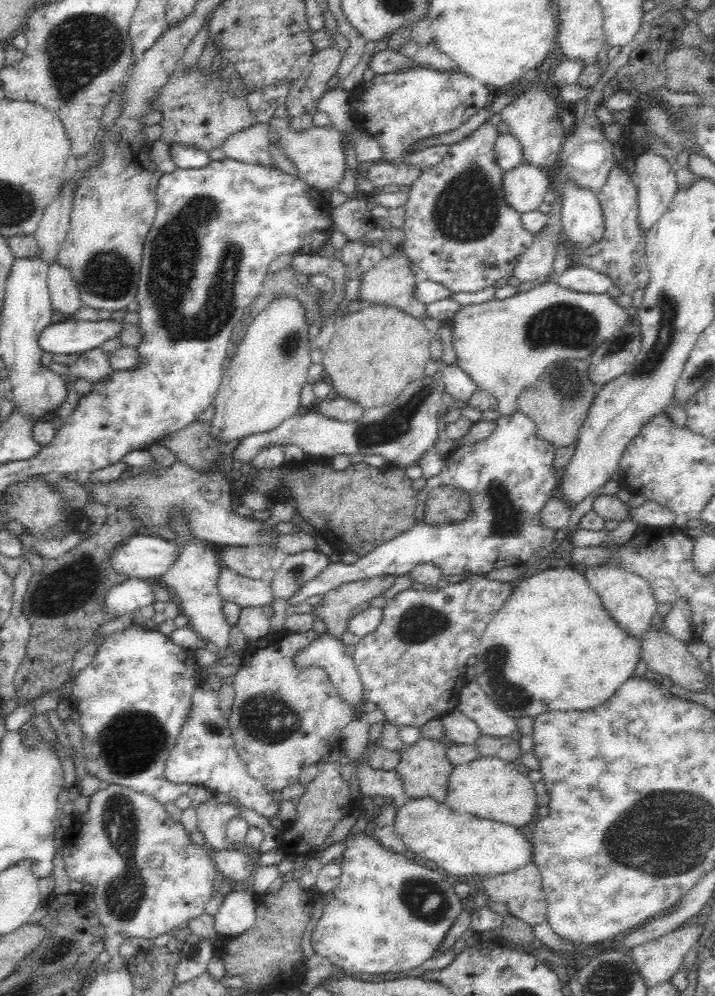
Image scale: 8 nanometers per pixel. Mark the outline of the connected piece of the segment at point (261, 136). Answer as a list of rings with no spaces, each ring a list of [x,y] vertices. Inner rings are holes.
[[[256,123],[231,134],[220,146],[224,156],[240,162],[273,166],[274,161],[268,151],[270,130],[269,123]]]

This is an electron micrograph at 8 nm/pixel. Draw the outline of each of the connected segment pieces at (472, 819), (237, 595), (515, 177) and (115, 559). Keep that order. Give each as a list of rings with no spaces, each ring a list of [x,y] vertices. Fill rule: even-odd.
[[[430,797],[408,799],[407,803],[397,810],[395,829],[402,842],[414,854],[422,856],[426,860],[432,860],[445,875],[450,874],[460,878],[470,878],[471,876],[492,878],[527,865],[532,862],[533,858],[533,846],[517,826],[478,818],[468,813],[457,813],[448,808],[445,803],[440,803]]]
[[[224,566],[218,574],[216,587],[224,601],[234,602],[241,608],[271,605],[274,595],[267,579],[246,578]]]
[[[520,164],[502,174],[505,202],[520,214],[536,211],[548,188],[552,188],[550,177],[534,165]]]
[[[139,532],[118,546],[108,558],[110,567],[124,578],[155,580],[180,555],[176,542]]]

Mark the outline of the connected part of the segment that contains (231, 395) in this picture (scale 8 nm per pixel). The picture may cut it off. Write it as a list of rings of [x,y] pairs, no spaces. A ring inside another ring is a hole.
[[[278,297],[256,315],[236,354],[229,359],[214,399],[216,412],[209,434],[217,442],[227,445],[252,434],[270,433],[303,411],[301,388],[307,383],[307,370],[313,363],[304,312],[298,299]]]

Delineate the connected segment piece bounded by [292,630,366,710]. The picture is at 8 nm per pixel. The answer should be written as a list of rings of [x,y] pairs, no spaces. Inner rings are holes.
[[[326,630],[302,650],[298,650],[292,658],[292,663],[296,669],[309,666],[324,668],[330,681],[338,689],[339,696],[358,710],[358,706],[366,701],[362,697],[363,685],[352,655],[346,652],[345,647],[340,637],[332,636]]]

